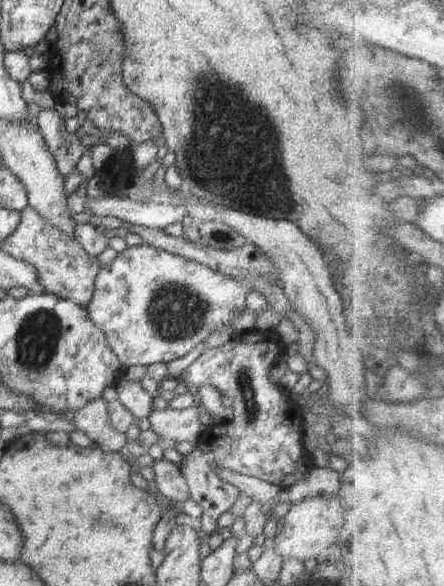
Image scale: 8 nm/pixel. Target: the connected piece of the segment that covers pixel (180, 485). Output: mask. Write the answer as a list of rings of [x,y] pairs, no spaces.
[[[165,458],[155,460],[150,465],[155,472],[155,483],[159,491],[179,504],[190,499],[188,483],[181,473],[178,463],[171,463]]]

